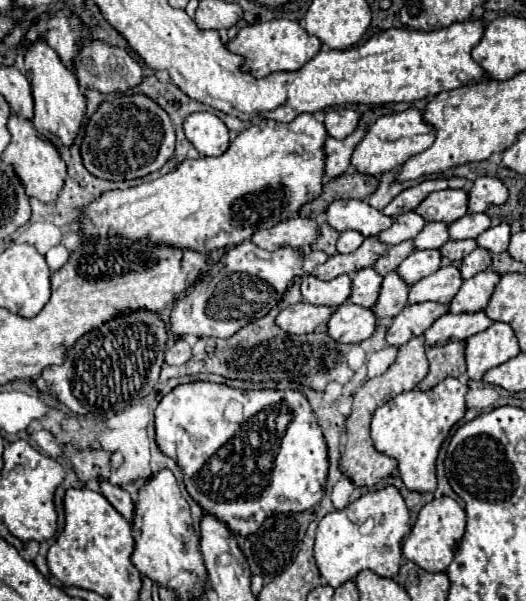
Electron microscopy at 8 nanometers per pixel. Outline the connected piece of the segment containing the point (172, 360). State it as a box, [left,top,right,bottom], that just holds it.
[165,338,191,364]

